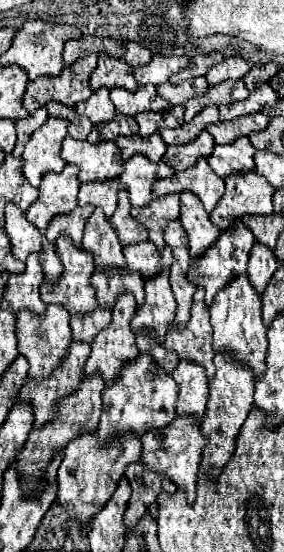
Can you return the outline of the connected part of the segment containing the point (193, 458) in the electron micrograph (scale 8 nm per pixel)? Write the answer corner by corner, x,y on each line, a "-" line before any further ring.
177,417
167,427
159,429
159,431
145,433
141,437
141,445
143,445
141,463
147,469
171,479
179,489
183,489
187,493
187,503
193,503
195,501
197,471
199,471
199,463
201,463
203,447
205,447
205,439
203,439
199,423
193,417

